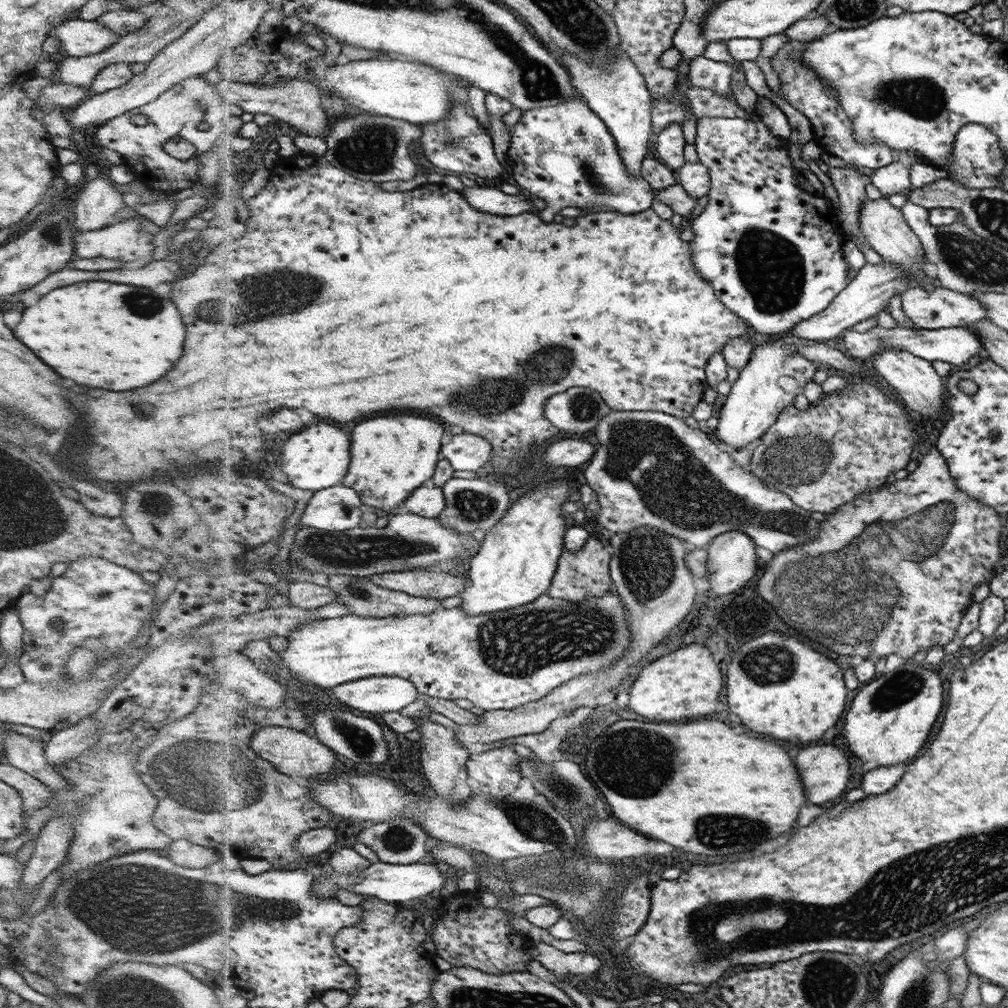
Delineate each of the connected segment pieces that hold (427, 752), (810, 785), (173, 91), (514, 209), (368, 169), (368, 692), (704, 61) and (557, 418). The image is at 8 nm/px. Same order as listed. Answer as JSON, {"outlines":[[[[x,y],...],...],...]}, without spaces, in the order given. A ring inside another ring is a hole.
{"outlines":[[[[428,717],[415,718],[421,720],[421,726],[417,728],[418,733],[422,733],[422,764],[425,773],[430,780],[430,786],[434,792],[440,796],[445,796],[446,800],[457,800],[457,802],[467,802],[470,800],[471,791],[468,784],[470,750],[460,744],[456,730],[442,726],[436,722],[431,722]]],[[[812,746],[796,756],[798,772],[802,772],[806,796],[810,796],[812,804],[836,800],[846,790],[850,758],[850,752],[840,746]]],[[[211,75],[191,76],[177,82],[172,88],[160,94],[156,100],[146,104],[144,107],[132,108],[132,110],[120,116],[112,118],[106,124],[93,130],[94,136],[96,136],[96,140],[99,143],[98,146],[111,148],[119,152],[124,159],[124,165],[132,174],[131,179],[141,180],[150,190],[156,189],[171,195],[180,190],[186,190],[186,188],[193,188],[199,185],[200,169],[203,167],[200,156],[222,143],[236,142],[235,119],[239,110],[232,101],[225,102],[223,97],[219,96],[216,80]],[[137,114],[144,114],[146,119],[148,119],[148,124],[144,124],[144,126],[134,124],[132,116]],[[175,136],[184,138],[189,143],[192,143],[196,148],[196,155],[183,161],[166,153],[164,151],[164,144]]],[[[482,182],[474,187],[465,187],[463,192],[474,208],[498,216],[516,216],[534,206],[524,194],[508,195],[499,188],[485,186]]],[[[361,112],[352,118],[339,120],[332,129],[332,136],[326,139],[329,150],[324,156],[336,168],[350,172],[358,180],[366,182],[408,182],[418,178],[418,164],[410,154],[410,144],[422,139],[422,126],[393,117],[382,117],[374,113]]],[[[376,675],[331,689],[333,700],[338,700],[342,706],[375,714],[404,710],[422,693],[414,681],[394,675]]],[[[700,55],[690,61],[688,79],[702,88],[724,92],[725,96],[732,99],[730,80],[735,72],[735,67],[730,63],[712,61]]],[[[578,386],[550,396],[544,411],[562,432],[586,432],[596,428],[612,409],[600,392]]]]}

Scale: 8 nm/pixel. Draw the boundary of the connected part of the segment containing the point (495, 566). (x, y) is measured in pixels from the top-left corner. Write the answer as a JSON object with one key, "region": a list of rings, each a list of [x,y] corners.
{"region":[[[566,480],[542,482],[540,486],[526,492],[520,500],[514,501],[500,522],[485,533],[480,550],[472,557],[468,575],[469,585],[462,594],[464,605],[460,605],[460,608],[466,610],[468,616],[482,616],[492,612],[509,611],[510,608],[520,608],[540,599],[549,591],[565,545],[567,515],[562,513],[562,504],[569,501],[570,487],[570,482]]]}

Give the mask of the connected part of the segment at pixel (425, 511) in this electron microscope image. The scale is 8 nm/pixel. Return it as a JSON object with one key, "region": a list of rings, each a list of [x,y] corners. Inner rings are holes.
{"region":[[[426,484],[414,491],[403,505],[409,513],[426,518],[439,517],[447,509],[445,490]]]}

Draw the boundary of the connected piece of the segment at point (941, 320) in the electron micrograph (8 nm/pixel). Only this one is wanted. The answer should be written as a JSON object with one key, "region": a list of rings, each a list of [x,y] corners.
{"region":[[[940,285],[930,292],[922,287],[914,286],[902,292],[900,297],[904,314],[912,320],[914,326],[922,329],[936,330],[946,327],[966,327],[969,324],[986,319],[988,316],[985,304],[982,304],[977,297],[956,292],[954,289],[947,289]]]}

